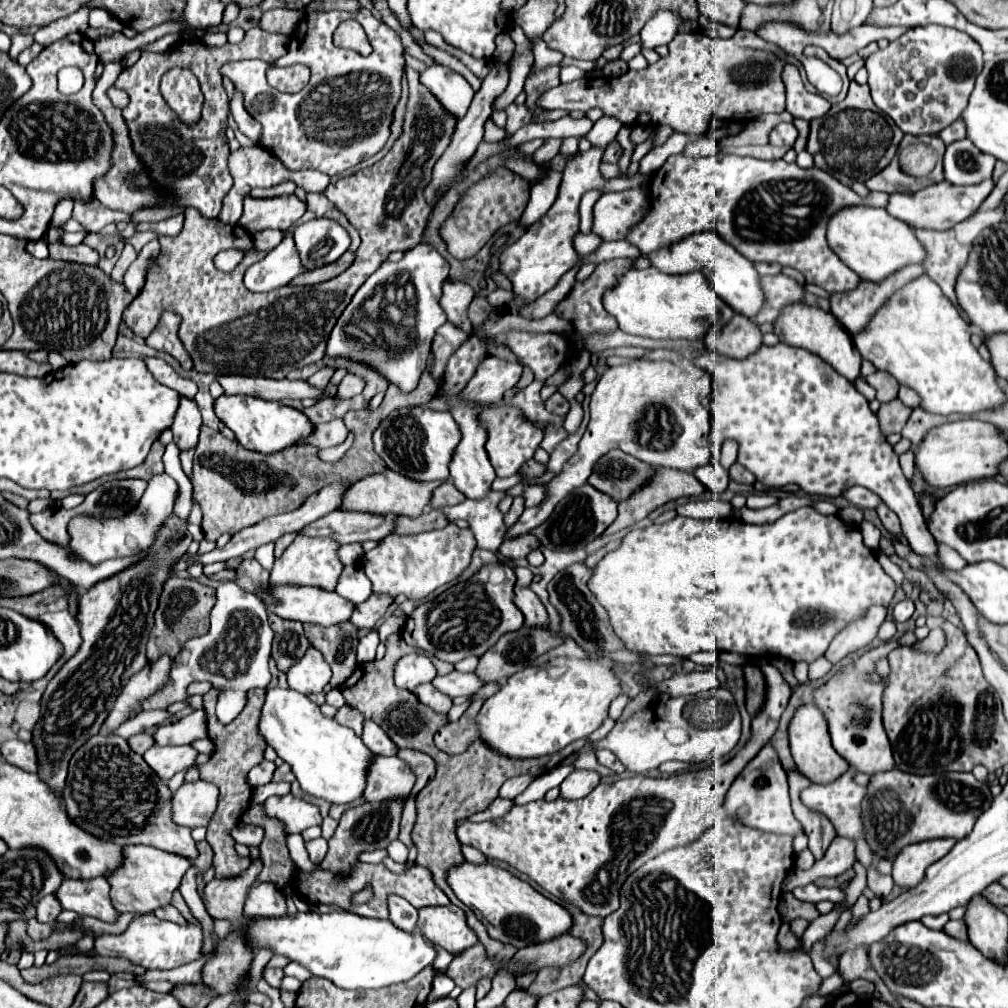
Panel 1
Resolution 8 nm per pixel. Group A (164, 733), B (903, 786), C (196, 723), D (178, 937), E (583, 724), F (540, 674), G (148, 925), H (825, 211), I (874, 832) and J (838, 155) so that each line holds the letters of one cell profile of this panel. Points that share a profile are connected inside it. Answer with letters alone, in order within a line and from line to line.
A C
B I
D G
E F
H
J

